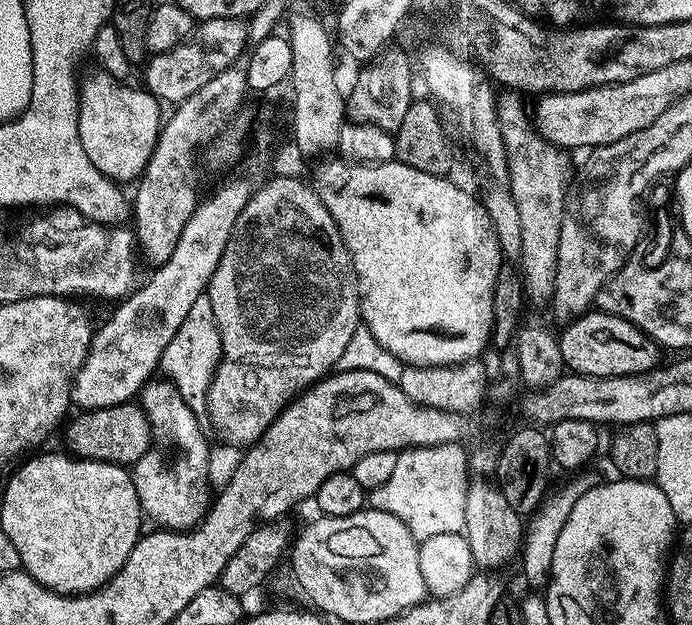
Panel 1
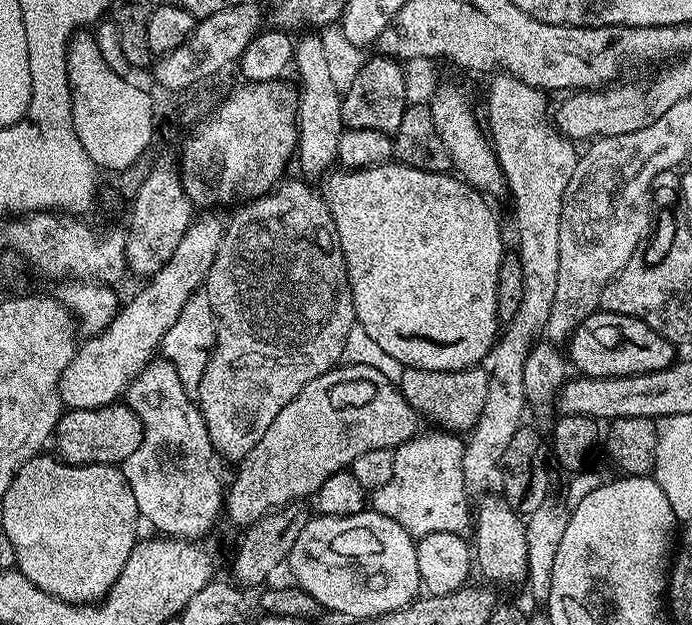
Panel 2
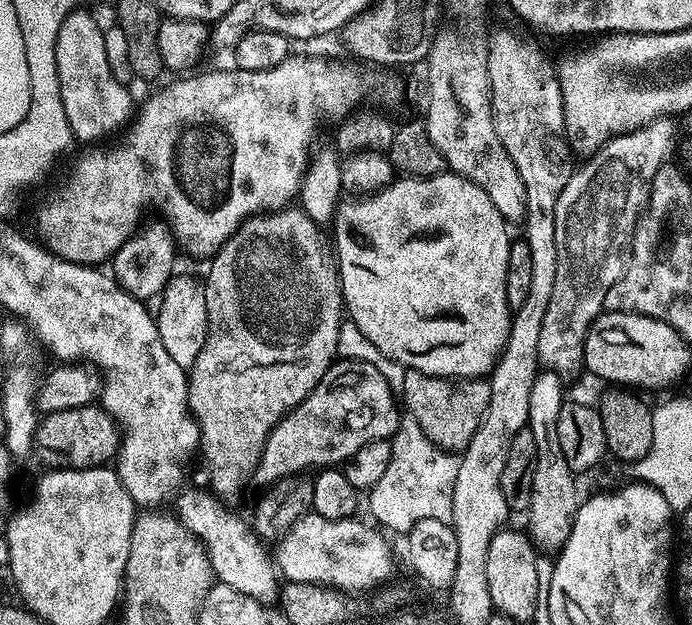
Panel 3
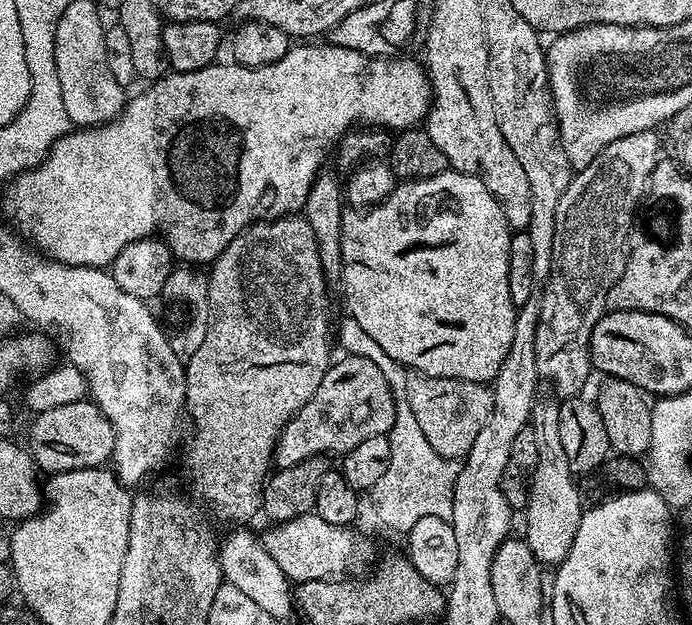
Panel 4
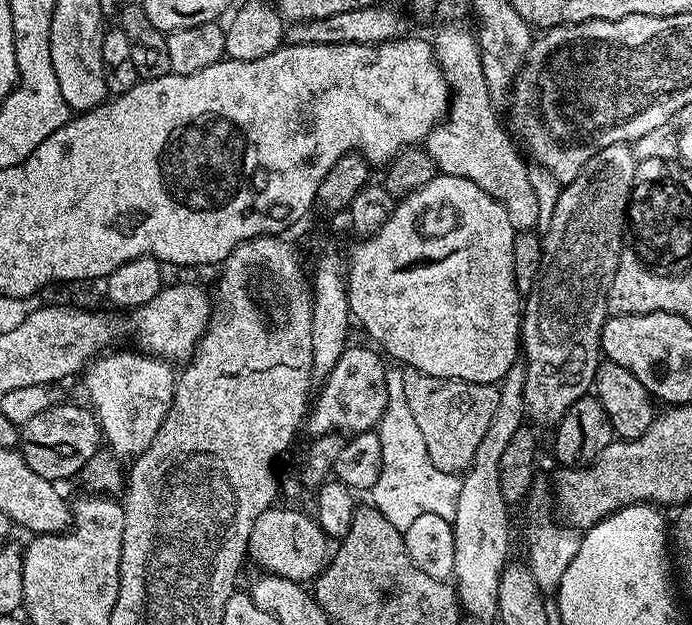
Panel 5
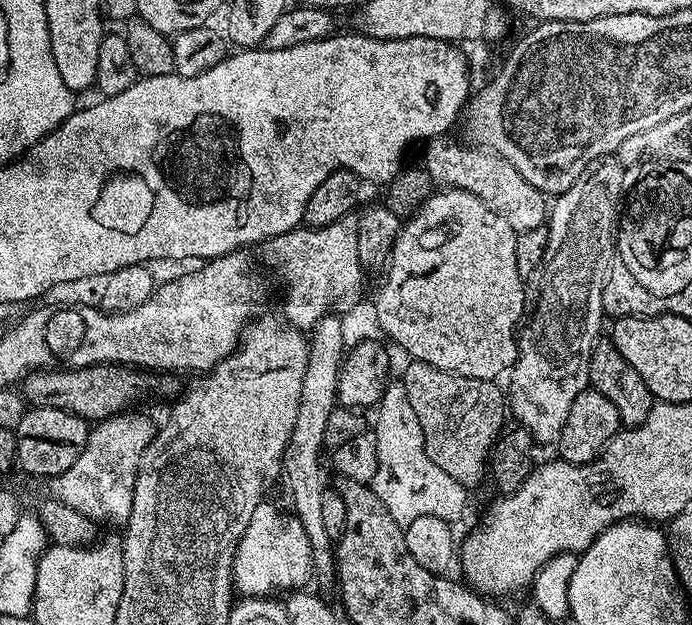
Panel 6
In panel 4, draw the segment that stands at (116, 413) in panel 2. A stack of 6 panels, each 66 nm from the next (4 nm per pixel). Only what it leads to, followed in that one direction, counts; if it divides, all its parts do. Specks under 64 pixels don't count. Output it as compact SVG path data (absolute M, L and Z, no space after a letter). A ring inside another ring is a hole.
M91 399L69 402L67 406L54 406L54 410L37 412L31 419L26 447L41 473L55 474L83 468L98 468L111 461L114 430L106 414L102 414L102 410L93 404Z

